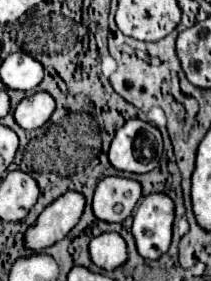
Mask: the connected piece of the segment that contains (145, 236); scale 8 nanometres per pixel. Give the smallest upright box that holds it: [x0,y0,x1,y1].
[131,193,173,259]

